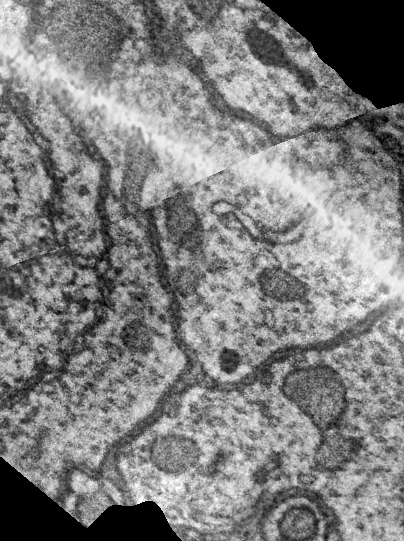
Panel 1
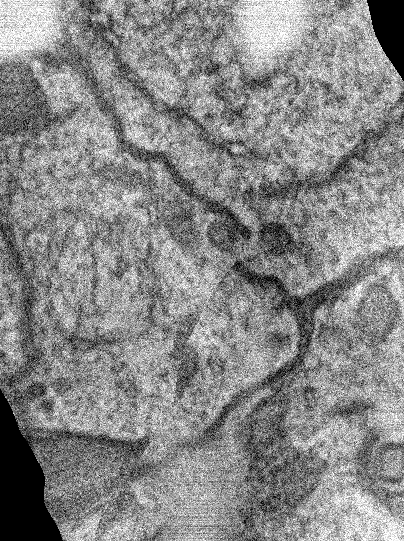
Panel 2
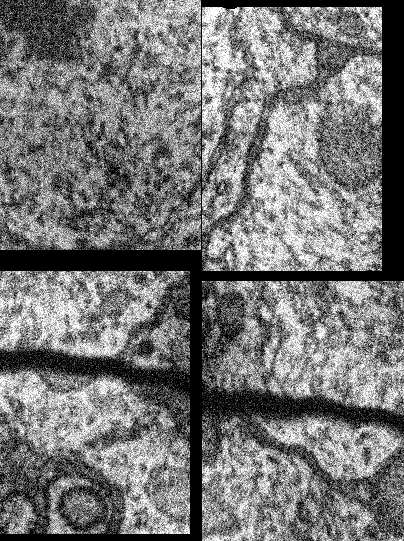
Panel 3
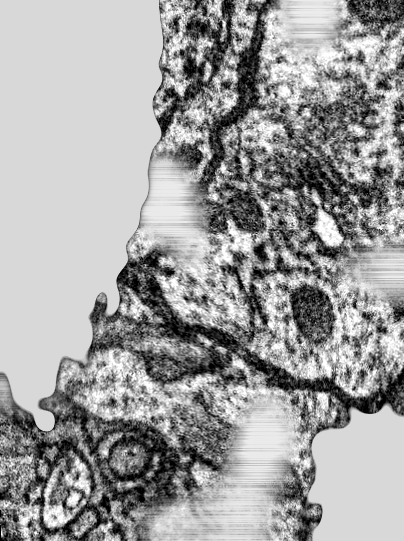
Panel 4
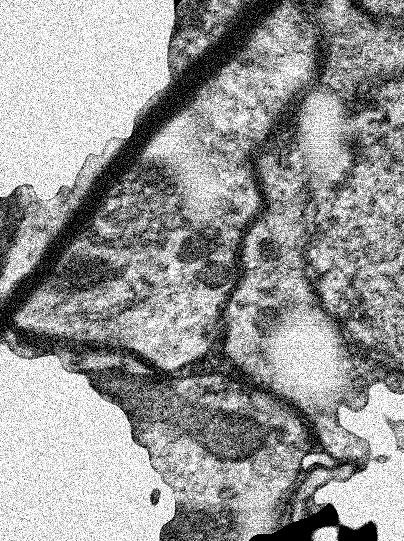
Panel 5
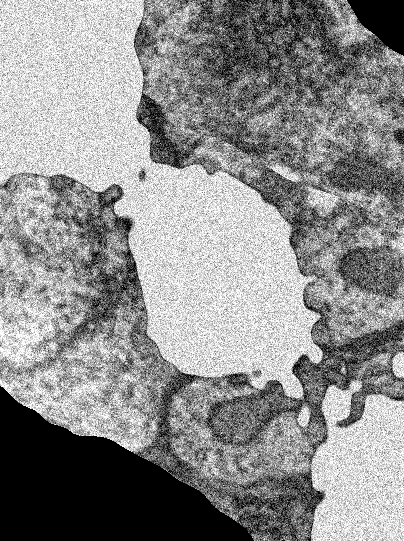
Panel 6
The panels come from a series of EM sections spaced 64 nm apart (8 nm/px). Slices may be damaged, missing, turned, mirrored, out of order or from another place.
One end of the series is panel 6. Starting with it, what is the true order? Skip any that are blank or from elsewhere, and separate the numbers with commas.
6, 4, 5, 3, 2, 1

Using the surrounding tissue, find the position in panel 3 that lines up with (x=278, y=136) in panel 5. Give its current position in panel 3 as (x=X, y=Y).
(x=239, y=170)

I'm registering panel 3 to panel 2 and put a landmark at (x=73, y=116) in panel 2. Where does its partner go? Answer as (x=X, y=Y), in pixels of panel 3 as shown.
(x=290, y=167)

